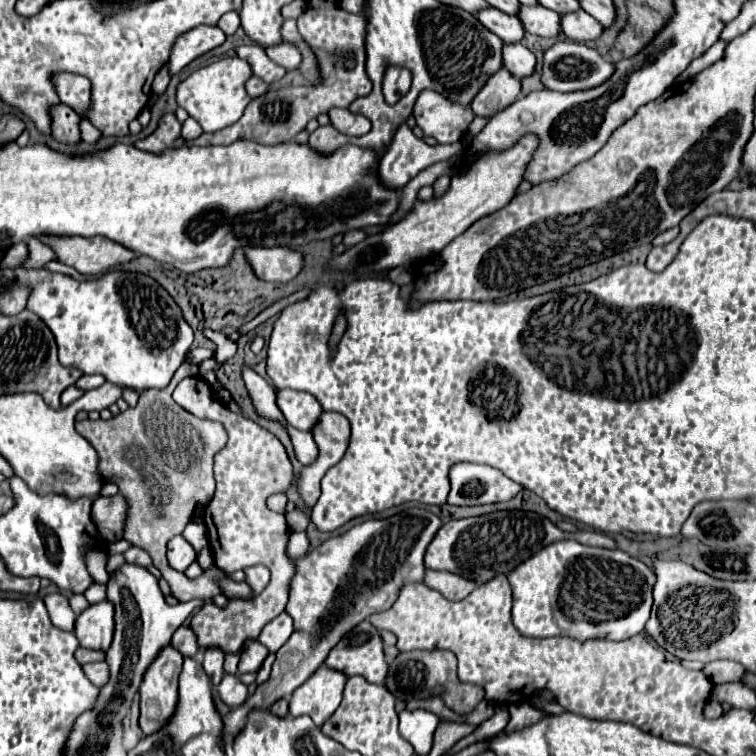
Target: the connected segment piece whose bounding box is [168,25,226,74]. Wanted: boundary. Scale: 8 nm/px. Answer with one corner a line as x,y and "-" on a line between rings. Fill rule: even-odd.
200,25
180,36
170,54
170,72
180,72
186,64
194,58
202,56
204,52
220,46
226,36
218,26

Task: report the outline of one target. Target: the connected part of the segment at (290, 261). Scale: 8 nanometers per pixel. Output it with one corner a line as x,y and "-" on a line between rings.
286,246
244,248
244,254
254,274
266,282
288,282
296,278
304,266
304,254

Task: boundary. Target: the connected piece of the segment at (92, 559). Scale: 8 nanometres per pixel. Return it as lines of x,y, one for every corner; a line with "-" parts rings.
86,550
84,560
86,560
86,568
88,568
90,576
94,578
94,582
106,584
106,580
110,578
110,574
106,572
108,554
104,550

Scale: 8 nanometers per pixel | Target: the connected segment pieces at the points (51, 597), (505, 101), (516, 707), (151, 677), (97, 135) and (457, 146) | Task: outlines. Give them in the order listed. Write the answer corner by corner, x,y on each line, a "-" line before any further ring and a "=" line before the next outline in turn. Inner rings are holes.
62,592
46,594
44,602
46,602
46,608
50,612
50,618
54,620
54,626
58,626
62,630
72,630
74,628
76,614
72,612
70,602
68,602
68,598
=
502,68
502,72
496,72
486,86
478,92
474,102
470,104
472,112
482,118
490,118
498,114
500,110
508,108
510,104
516,102
516,98
522,94
522,84
520,80
514,80
510,72
=
518,702
518,704
510,704
510,722
504,728
504,732
516,732
516,730
524,730
544,718
548,718
550,714
546,714
542,708
536,708
528,702
=
166,644
166,648
158,652
150,668
146,668
146,676
142,678
142,684
138,690
140,692
140,728
144,734
152,734
160,730
166,724
166,720
172,716
176,700
178,700
180,670
182,670
182,654
172,644
=
82,120
82,140
88,144
96,144
100,138
102,138
102,132
98,132
94,124
90,124
88,120
=
402,124
398,128
398,132
394,134
394,140
392,140
392,146
388,148
388,152
384,154
384,158
380,160
380,168
378,168
378,176
380,176
380,184
386,186
386,188
402,188
406,186
418,172
422,172
424,168
436,164
436,162
442,162
442,160
450,160
452,156
460,154
462,152
462,142
454,142
454,144
436,144
436,146
428,146
424,140
416,138
412,134
412,130

